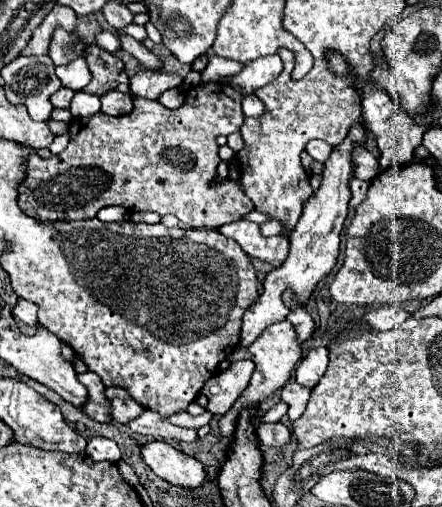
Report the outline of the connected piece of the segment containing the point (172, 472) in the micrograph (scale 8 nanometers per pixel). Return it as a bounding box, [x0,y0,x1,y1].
[142,441,208,489]

